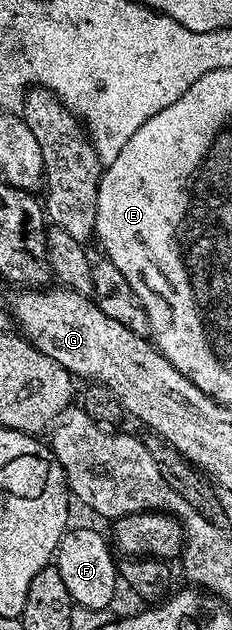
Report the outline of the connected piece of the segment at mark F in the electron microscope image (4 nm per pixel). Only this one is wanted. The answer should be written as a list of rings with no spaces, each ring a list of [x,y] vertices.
[[[71,526],[62,535],[58,550],[52,556],[52,563],[58,568],[60,578],[77,606],[91,607],[94,611],[109,608],[109,603],[113,601],[118,587],[120,588],[118,563],[114,559],[112,547],[111,551],[105,537],[90,527]]]

